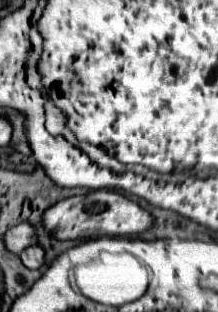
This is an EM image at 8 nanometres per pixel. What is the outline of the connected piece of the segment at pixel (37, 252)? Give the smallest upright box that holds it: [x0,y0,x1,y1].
[20,246,44,270]

